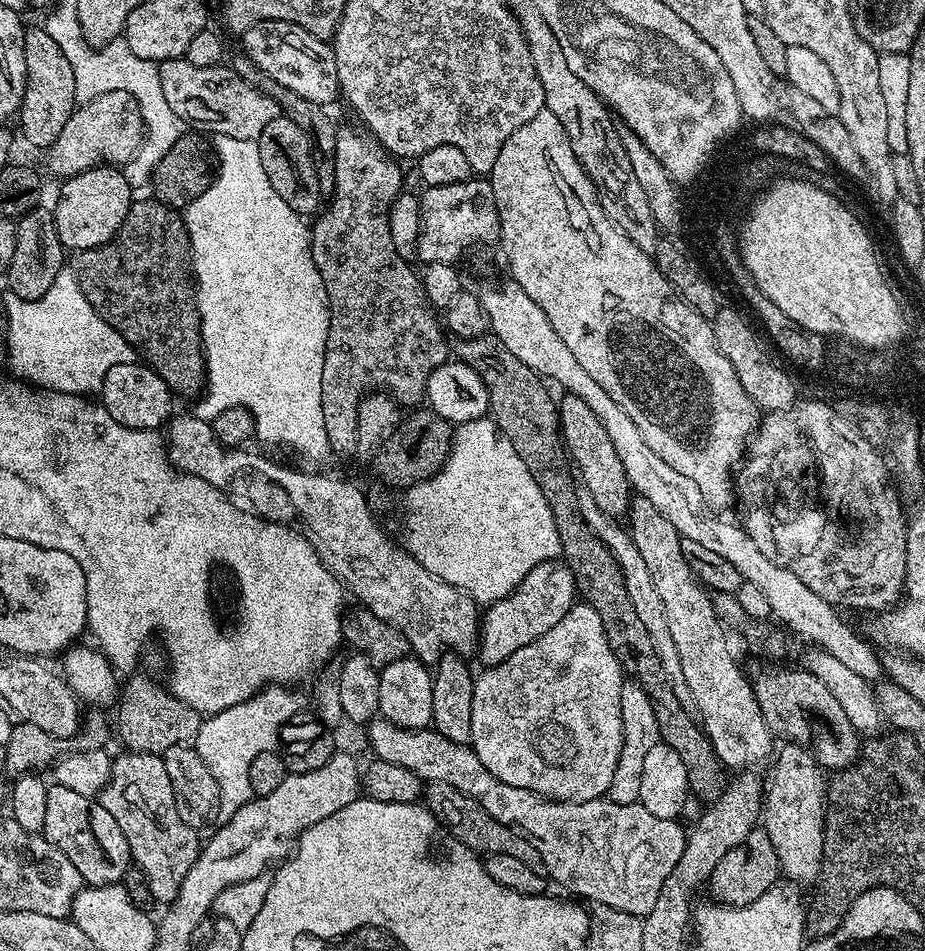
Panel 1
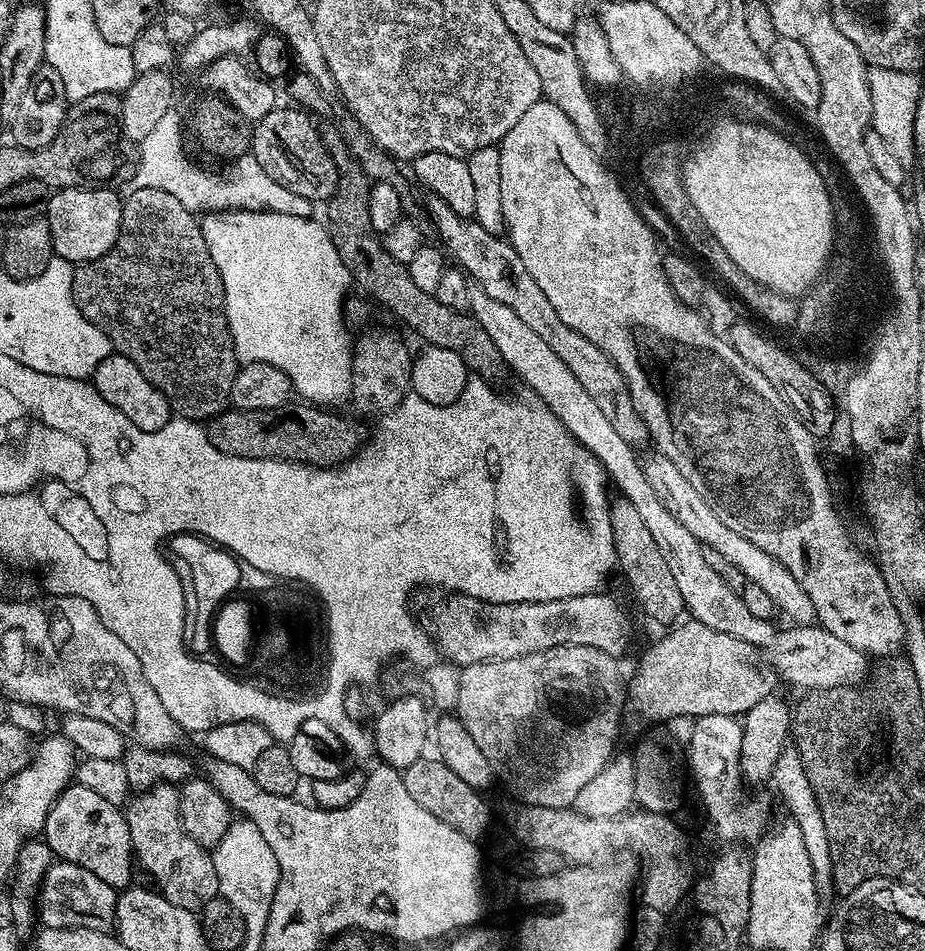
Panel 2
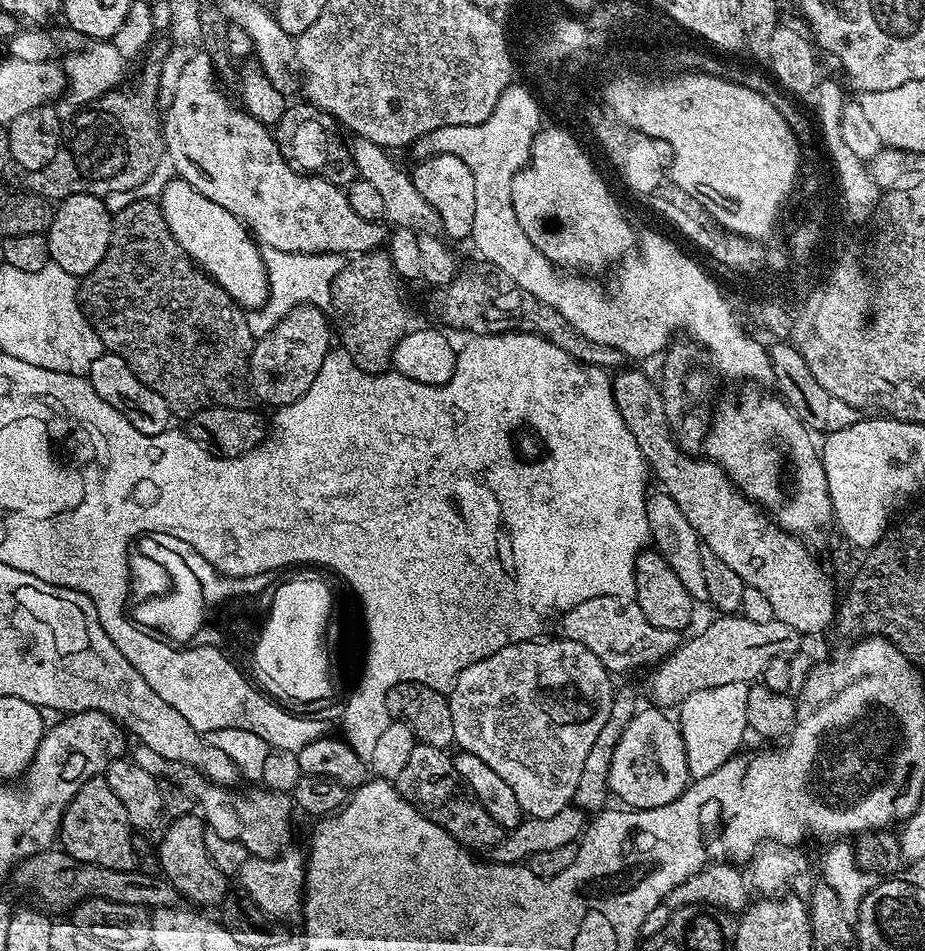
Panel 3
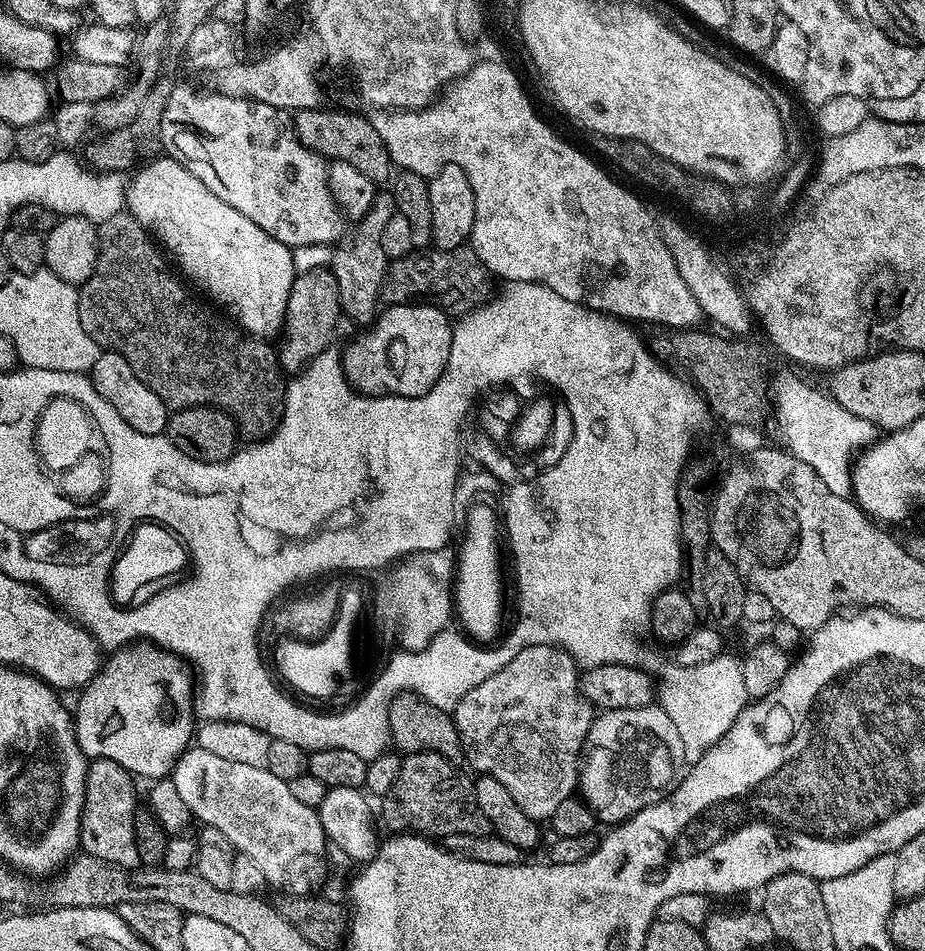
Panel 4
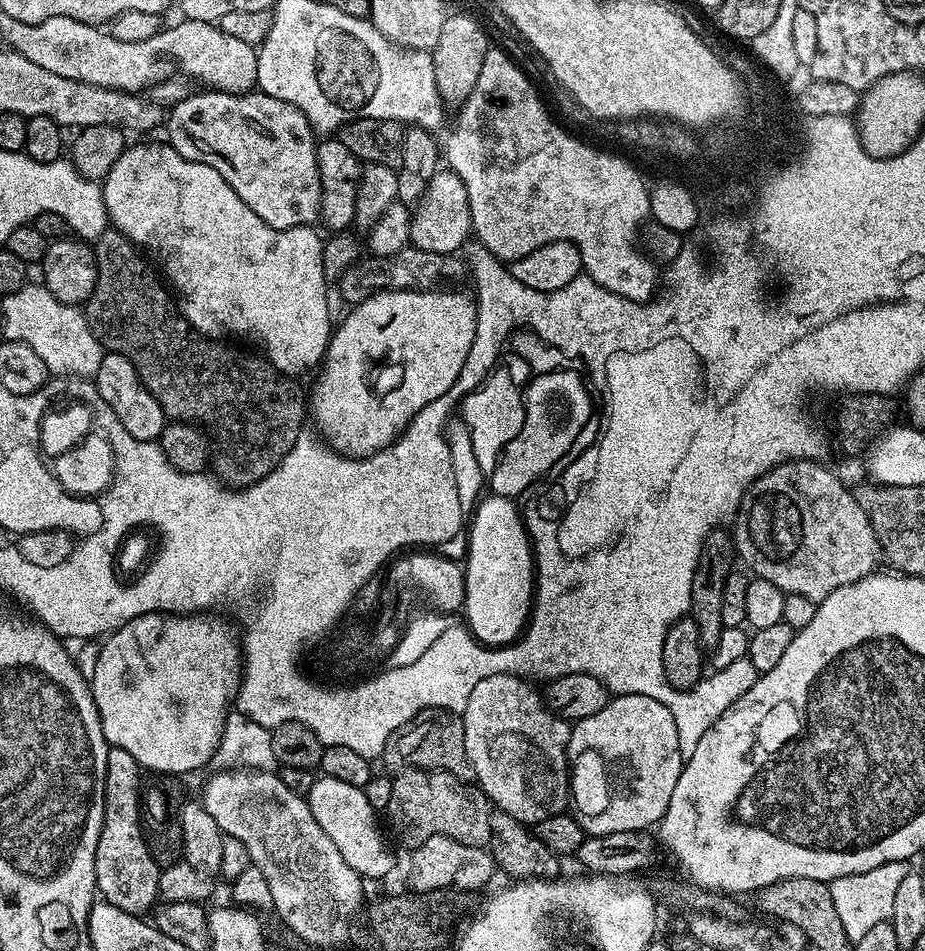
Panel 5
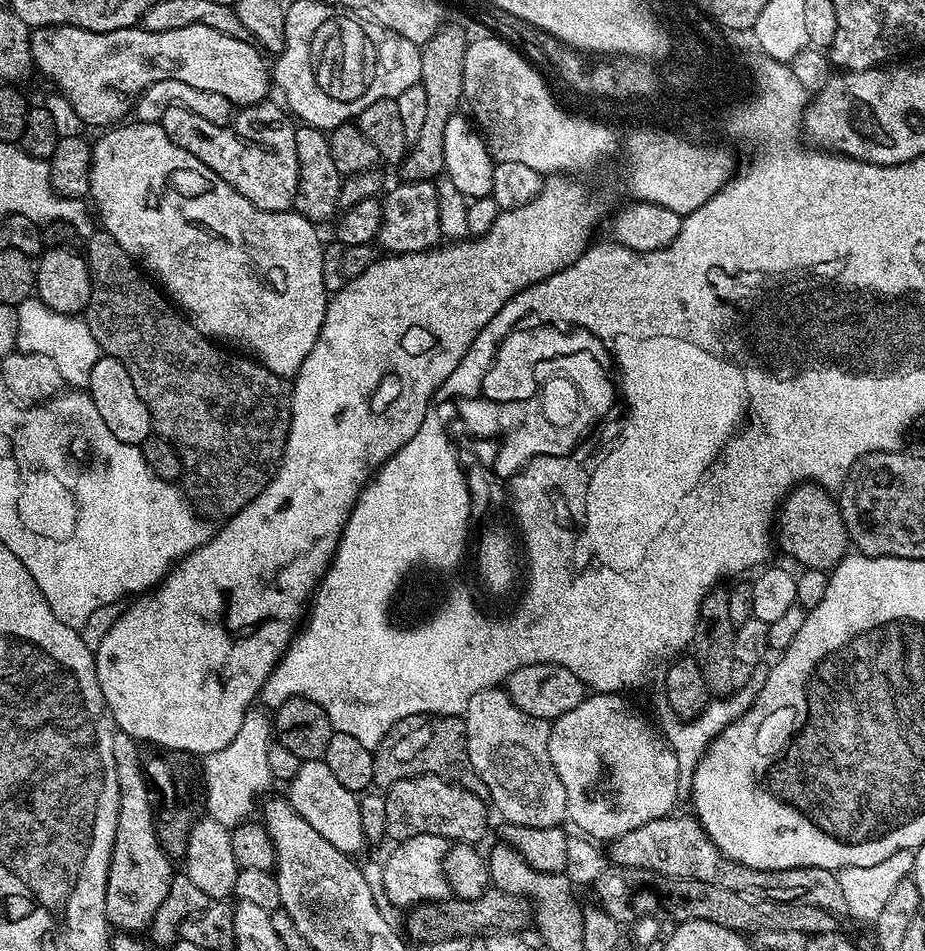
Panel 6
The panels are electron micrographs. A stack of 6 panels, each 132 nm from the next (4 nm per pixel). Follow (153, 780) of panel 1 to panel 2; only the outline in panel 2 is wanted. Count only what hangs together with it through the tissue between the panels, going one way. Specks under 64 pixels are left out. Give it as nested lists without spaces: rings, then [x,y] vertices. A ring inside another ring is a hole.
[[[154,784],[131,797],[126,805],[128,829],[132,839],[132,851],[135,859],[152,875],[155,887],[161,896],[170,901],[174,906],[184,908],[188,912],[199,913],[211,899],[220,896],[218,875],[209,849],[204,848],[190,834],[186,834],[186,826],[182,822],[180,813],[180,794],[175,784]]]

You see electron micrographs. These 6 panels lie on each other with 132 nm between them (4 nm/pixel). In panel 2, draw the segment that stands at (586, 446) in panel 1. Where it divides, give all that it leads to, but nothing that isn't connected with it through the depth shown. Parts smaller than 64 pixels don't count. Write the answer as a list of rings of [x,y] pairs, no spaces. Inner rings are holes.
[[[623,498],[613,499],[609,507],[609,518],[613,530],[613,544],[616,551],[618,572],[624,575],[628,588],[640,602],[645,614],[654,622],[663,626],[675,625],[685,613],[682,594],[666,566],[658,545],[650,534],[649,527],[641,519],[636,507]]]

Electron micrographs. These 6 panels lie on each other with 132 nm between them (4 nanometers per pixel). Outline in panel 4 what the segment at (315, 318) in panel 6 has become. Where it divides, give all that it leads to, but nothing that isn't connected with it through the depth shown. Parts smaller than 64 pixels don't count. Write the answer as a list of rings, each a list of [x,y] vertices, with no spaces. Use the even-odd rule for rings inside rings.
[[[174,159],[149,160],[136,174],[126,184],[126,208],[132,213],[132,217],[148,229],[170,256],[172,251],[171,259],[180,263],[181,270],[198,287],[205,288],[222,307],[228,308],[227,315],[245,332],[261,338],[272,338],[275,332],[277,335],[284,327],[287,300],[290,298],[292,283],[298,275],[293,249],[278,242],[278,238],[266,234],[266,230],[250,222],[246,214],[238,214],[234,206],[222,202],[222,198],[218,198],[214,190],[198,182],[198,178],[194,178],[194,174],[186,170],[186,166]]]

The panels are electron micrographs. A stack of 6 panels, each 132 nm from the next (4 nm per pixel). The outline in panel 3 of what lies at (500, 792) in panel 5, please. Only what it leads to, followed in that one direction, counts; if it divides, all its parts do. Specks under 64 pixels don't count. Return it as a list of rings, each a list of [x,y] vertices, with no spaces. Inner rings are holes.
[[[529,638],[509,642],[502,650],[466,666],[466,670],[462,670],[462,674],[458,674],[458,678],[447,693],[447,697],[450,706],[450,718],[454,718],[456,744],[465,752],[478,754],[478,758],[482,758],[482,762],[491,766],[509,784],[510,790],[514,790],[514,795],[518,797],[518,806],[522,806],[525,814],[529,817],[550,818],[550,814],[558,814],[558,810],[572,804],[574,790],[578,790],[578,778],[582,778],[582,770],[586,766],[586,754],[590,754],[590,746],[594,746],[594,738],[598,738],[602,726],[606,726],[606,722],[610,718],[614,683],[612,684],[613,677],[608,668],[602,666],[602,662],[598,662],[598,657],[595,654],[590,654],[590,650],[586,650],[586,646],[563,638],[555,638],[556,640],[540,639]]]

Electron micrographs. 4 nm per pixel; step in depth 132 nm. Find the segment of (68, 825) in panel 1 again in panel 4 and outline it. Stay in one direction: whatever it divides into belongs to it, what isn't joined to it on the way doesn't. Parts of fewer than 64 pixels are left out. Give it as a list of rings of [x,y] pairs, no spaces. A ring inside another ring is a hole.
[[[93,760],[86,776],[86,798],[80,819],[80,848],[87,855],[119,868],[141,867],[134,834],[134,814],[138,807],[132,773],[113,760]]]

